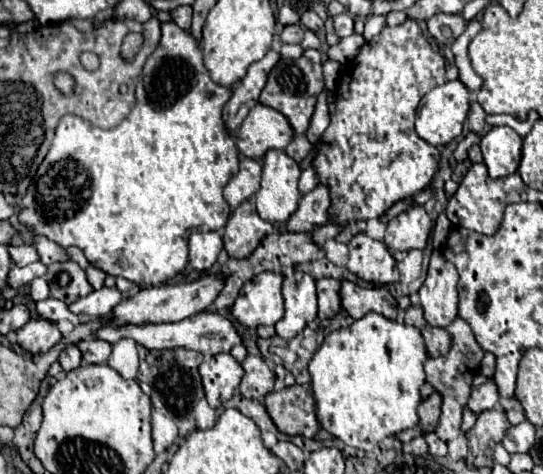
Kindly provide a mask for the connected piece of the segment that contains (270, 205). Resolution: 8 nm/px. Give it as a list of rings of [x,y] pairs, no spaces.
[[[270,150],[264,156],[262,184],[256,194],[256,208],[262,220],[270,224],[286,222],[298,208],[300,166],[282,150]]]

